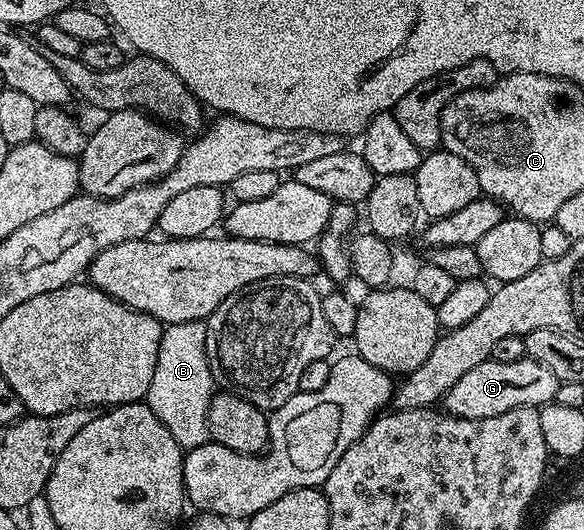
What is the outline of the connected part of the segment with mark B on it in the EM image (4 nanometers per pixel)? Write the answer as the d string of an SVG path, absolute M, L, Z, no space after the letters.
M203 320L164 325L159 342L159 362L151 378L147 403L171 430L171 438L182 450L210 443L209 407L215 395L215 381L207 362L207 323Z

